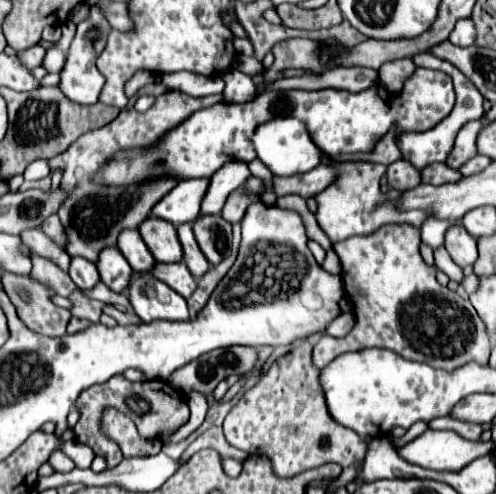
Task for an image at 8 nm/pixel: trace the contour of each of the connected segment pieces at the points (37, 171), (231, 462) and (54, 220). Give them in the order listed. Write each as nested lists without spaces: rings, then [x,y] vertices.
[[[34,160],[24,172],[24,180],[40,180],[40,178],[46,178],[46,176],[50,176],[48,160]]]
[[[227,458],[223,460],[222,468],[230,478],[236,478],[242,471],[242,462],[232,458]]]
[[[52,214],[50,218],[46,218],[46,220],[44,220],[42,230],[44,230],[48,236],[52,236],[52,238],[54,238],[54,242],[58,242],[60,246],[64,246],[66,236],[64,236],[62,224],[60,224],[60,220],[58,220],[58,216],[56,216],[56,214]]]

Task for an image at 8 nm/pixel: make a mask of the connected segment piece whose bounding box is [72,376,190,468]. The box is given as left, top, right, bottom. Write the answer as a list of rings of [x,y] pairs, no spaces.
[[[112,376],[104,384],[94,384],[94,386],[86,388],[80,394],[76,408],[82,412],[82,418],[72,428],[76,434],[76,440],[82,444],[88,444],[96,456],[104,456],[108,462],[108,468],[118,466],[122,458],[120,458],[118,444],[112,438],[108,438],[100,428],[100,420],[102,420],[102,414],[106,408],[116,408],[118,412],[130,416],[132,422],[136,424],[138,432],[142,434],[142,438],[156,438],[160,432],[170,430],[170,428],[178,428],[178,426],[186,424],[190,418],[190,410],[188,410],[188,404],[186,404],[182,392],[174,390],[168,382],[164,382],[164,380],[130,382],[124,376]]]

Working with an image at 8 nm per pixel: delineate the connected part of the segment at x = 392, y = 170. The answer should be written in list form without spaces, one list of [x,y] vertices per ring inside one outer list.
[[[398,160],[388,166],[388,182],[396,190],[412,190],[422,184],[422,174],[408,160]]]

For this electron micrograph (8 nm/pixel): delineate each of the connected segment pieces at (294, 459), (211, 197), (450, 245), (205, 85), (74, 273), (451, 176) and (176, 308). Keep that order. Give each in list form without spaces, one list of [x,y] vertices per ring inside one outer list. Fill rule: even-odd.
[[[302,342],[290,354],[278,358],[278,362],[274,362],[272,368],[264,376],[260,376],[258,384],[244,392],[240,402],[230,410],[230,414],[224,420],[224,436],[232,446],[248,454],[266,454],[278,478],[292,478],[308,468],[314,468],[326,462],[336,462],[342,468],[358,466],[358,472],[362,472],[362,462],[366,454],[366,442],[356,432],[332,422],[330,414],[326,412],[324,396],[318,384],[318,370],[312,366],[310,342]]]
[[[230,162],[228,166],[224,166],[224,170],[216,172],[210,178],[210,186],[206,190],[206,196],[202,200],[202,210],[200,216],[210,216],[210,214],[220,214],[228,196],[242,186],[248,178],[250,178],[250,170],[248,166],[244,166],[242,162]]]
[[[454,226],[446,232],[446,250],[450,252],[452,260],[458,266],[474,266],[478,258],[478,246],[476,240],[464,230],[464,226]]]
[[[174,72],[162,74],[164,84],[172,86],[172,90],[182,90],[189,96],[208,96],[223,92],[225,83],[220,76],[200,76],[192,72]]]
[[[72,258],[70,278],[80,290],[92,290],[100,282],[98,268],[92,266],[92,262],[84,262],[84,258]]]
[[[428,166],[424,170],[424,182],[426,184],[448,184],[448,182],[460,182],[462,174],[458,170],[452,170],[450,166]]]
[[[140,276],[128,292],[134,312],[142,322],[154,320],[190,320],[186,300],[154,276]]]

